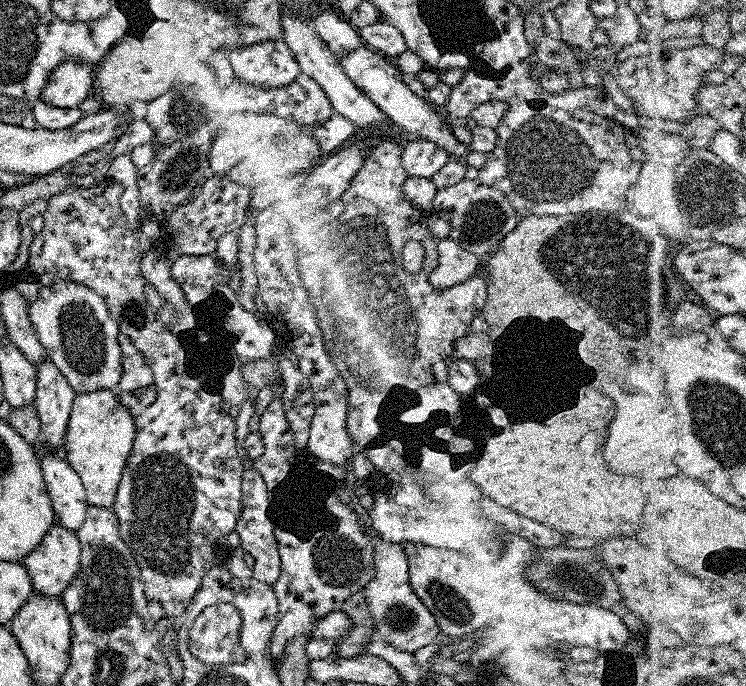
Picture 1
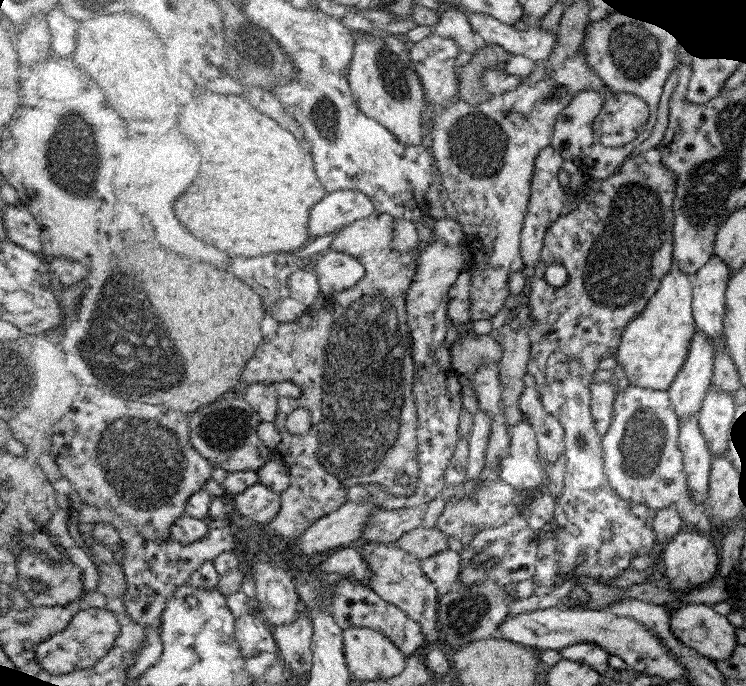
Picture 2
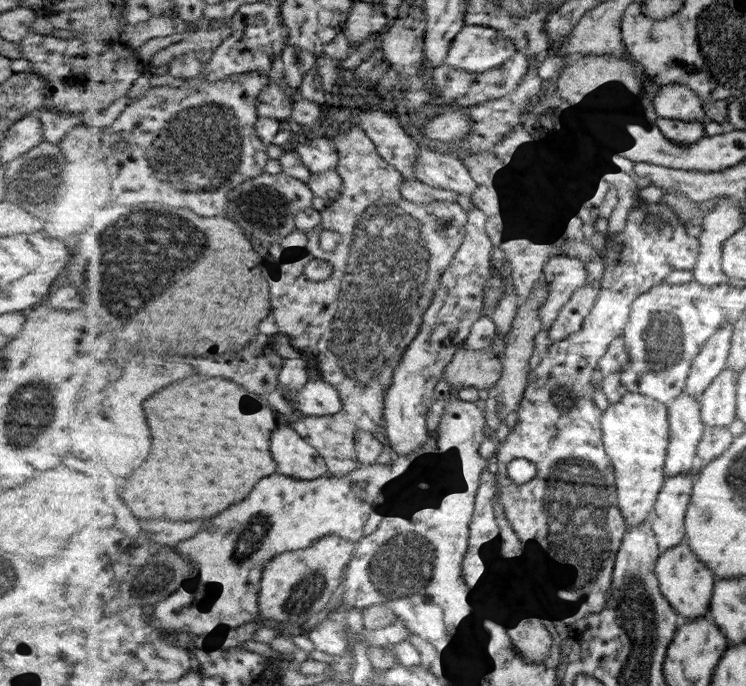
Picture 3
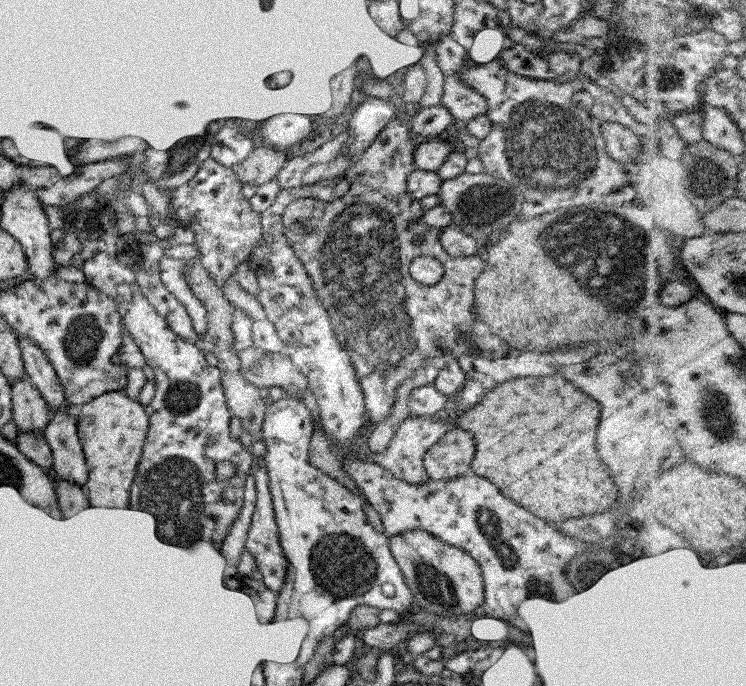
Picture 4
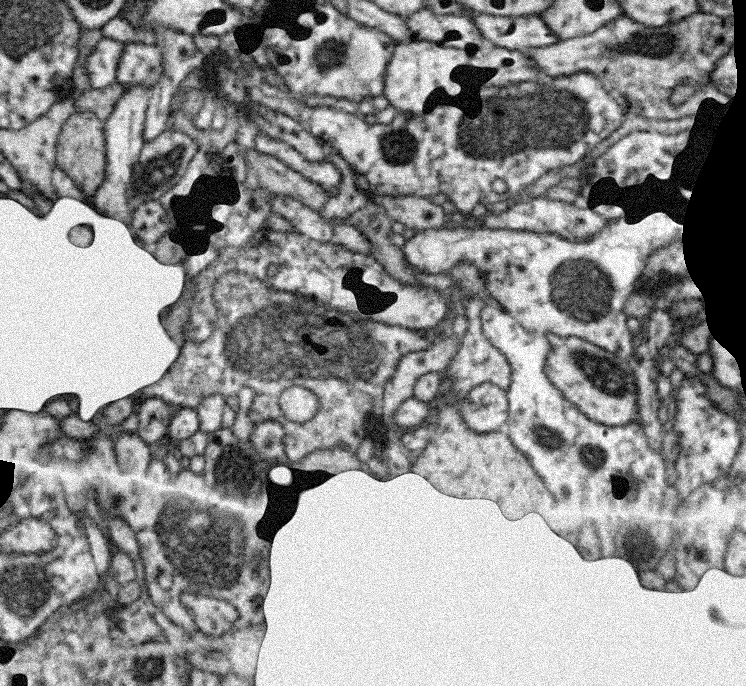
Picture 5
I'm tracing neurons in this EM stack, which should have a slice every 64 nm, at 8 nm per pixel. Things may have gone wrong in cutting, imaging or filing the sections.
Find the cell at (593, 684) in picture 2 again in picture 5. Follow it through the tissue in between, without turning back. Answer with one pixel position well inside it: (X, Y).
(102, 63)

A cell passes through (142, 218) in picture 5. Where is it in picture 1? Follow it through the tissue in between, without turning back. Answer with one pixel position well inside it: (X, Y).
(225, 152)

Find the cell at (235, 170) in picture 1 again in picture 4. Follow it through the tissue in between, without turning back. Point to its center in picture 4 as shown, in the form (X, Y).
(265, 162)

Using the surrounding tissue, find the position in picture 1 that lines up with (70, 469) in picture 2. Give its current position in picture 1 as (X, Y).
(615, 125)

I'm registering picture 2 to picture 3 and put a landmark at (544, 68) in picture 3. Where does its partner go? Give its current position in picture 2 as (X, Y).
(436, 660)

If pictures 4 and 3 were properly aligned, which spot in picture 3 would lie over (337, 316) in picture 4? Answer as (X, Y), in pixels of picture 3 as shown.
(408, 316)

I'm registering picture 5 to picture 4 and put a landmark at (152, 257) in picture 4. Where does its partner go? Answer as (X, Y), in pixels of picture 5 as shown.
(254, 133)

